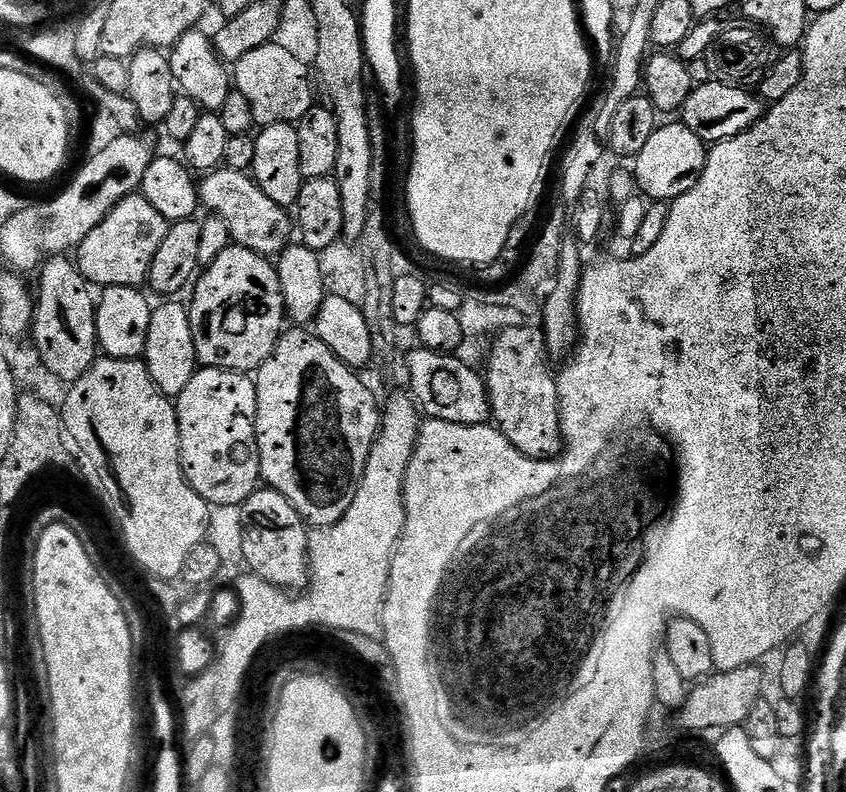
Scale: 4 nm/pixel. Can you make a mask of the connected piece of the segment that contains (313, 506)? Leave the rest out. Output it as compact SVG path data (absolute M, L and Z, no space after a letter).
M296 330L300 332L285 331L276 348L266 358L266 362L255 373L256 397L258 398L258 410L256 411L256 441L258 442L258 454L260 455L260 475L267 487L281 492L285 498L298 510L298 514L304 519L305 525L312 528L325 528L342 518L346 510L350 510L350 502L354 502L354 494L360 485L360 479L364 473L364 467L368 461L368 455L372 449L372 443L376 441L376 433L380 431L381 405L376 405L377 393L366 390L360 381L359 375L341 360L320 339L308 330Z

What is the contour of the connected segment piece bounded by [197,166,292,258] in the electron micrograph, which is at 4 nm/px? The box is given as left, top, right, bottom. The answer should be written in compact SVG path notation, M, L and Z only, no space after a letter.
M222 166L207 173L197 185L201 207L219 219L228 230L229 239L241 248L250 249L260 256L273 257L287 247L292 220L289 213L271 202L247 173Z

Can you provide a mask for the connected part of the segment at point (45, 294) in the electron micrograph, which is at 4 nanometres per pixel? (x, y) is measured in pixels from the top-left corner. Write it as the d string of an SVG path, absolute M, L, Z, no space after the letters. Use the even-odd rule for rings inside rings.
M65 255L49 257L41 265L39 276L30 337L32 336L36 350L47 370L58 379L66 381L66 384L72 384L88 372L98 356L95 299L89 292L91 289L86 279L81 275L75 263Z

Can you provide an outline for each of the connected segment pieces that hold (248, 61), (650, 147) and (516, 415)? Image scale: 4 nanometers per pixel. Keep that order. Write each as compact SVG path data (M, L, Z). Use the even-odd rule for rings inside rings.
M269 42L261 46L258 50L250 50L246 58L242 58L234 66L234 88L246 98L252 111L252 119L257 125L265 124L295 124L301 120L305 114L314 107L312 92L314 96L314 80L310 75L309 65L298 62L294 54L282 50L274 42Z
M683 122L676 124L661 123L650 138L642 152L634 159L636 165L636 184L641 193L652 202L671 202L677 200L702 174L708 161L708 148L704 140L687 128Z
M527 326L505 328L492 341L492 349L487 349L486 364L488 372L483 373L485 386L488 388L491 419L495 427L530 460L551 460L562 450L562 433L560 430L560 395L554 372L548 369L549 355L546 353L541 333Z

